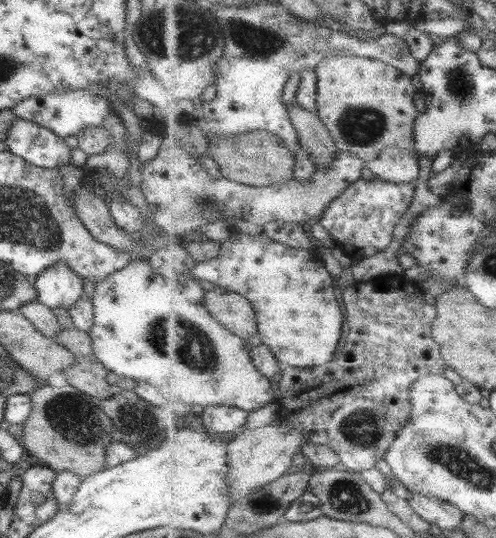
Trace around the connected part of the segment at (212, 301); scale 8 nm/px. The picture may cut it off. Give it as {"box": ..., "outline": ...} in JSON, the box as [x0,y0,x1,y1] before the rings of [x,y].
{"box":[206,287,259,339],"outline":[[[208,287],[206,292],[208,310],[227,330],[243,339],[259,334],[253,304],[240,293],[224,287]]]}

